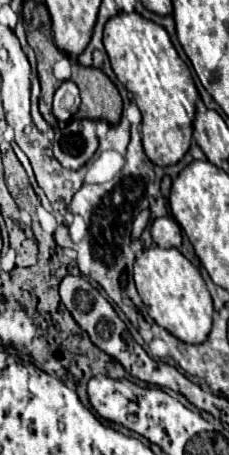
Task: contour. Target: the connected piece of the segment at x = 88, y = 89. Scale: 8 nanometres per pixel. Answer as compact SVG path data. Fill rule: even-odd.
M75 62L71 80L81 88L81 106L75 118L107 120L109 124L117 124L117 120L121 118L123 102L119 90L103 70L99 68L91 70ZM91 74L93 74L93 84L89 80Z

